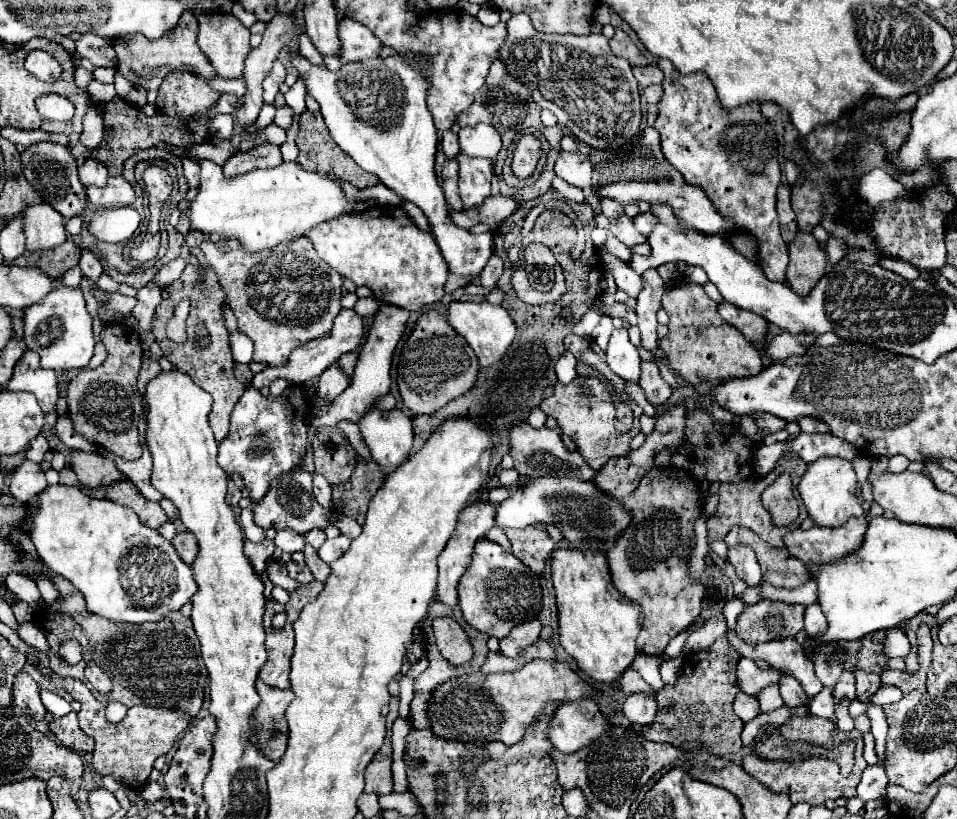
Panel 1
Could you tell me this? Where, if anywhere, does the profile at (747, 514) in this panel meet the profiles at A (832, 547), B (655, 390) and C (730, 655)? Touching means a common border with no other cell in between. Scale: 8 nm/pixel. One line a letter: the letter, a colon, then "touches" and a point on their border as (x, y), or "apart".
A: touches (787, 533)
B: apart
C: apart

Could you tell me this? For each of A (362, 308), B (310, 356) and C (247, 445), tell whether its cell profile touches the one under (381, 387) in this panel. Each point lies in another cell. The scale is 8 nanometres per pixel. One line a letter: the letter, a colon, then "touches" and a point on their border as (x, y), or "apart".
A: touches (375, 313)
B: touches (363, 338)
C: touches (308, 418)

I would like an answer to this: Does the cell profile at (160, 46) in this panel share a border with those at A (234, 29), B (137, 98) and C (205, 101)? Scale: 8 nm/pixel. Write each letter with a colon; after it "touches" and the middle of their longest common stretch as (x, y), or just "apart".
A: touches (201, 49)
B: touches (141, 88)
C: touches (183, 70)

